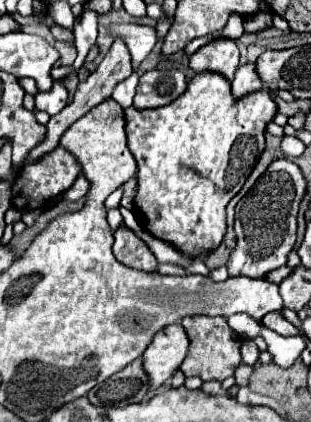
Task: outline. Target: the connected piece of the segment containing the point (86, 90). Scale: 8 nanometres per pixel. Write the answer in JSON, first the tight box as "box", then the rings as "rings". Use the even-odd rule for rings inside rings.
{"box":[22,40,132,166],"rings":[[[114,40],[112,48],[110,48],[110,52],[104,56],[102,64],[100,64],[100,66],[98,66],[98,68],[96,68],[84,82],[78,84],[78,90],[76,90],[76,94],[74,94],[74,100],[72,100],[62,112],[58,112],[56,116],[50,118],[50,122],[46,124],[46,136],[44,136],[44,142],[40,142],[40,146],[36,146],[36,150],[28,152],[28,156],[26,156],[26,160],[24,160],[22,166],[32,164],[32,162],[38,162],[44,154],[50,154],[52,150],[56,150],[58,144],[60,144],[62,134],[70,128],[70,124],[76,122],[76,120],[78,120],[80,116],[84,116],[86,112],[90,112],[90,110],[92,110],[94,106],[98,106],[100,102],[108,100],[108,98],[112,96],[112,90],[116,88],[116,84],[120,84],[122,80],[126,80],[130,74],[132,74],[132,62],[130,62],[128,48],[126,48],[126,44],[124,44],[122,40]]]}

